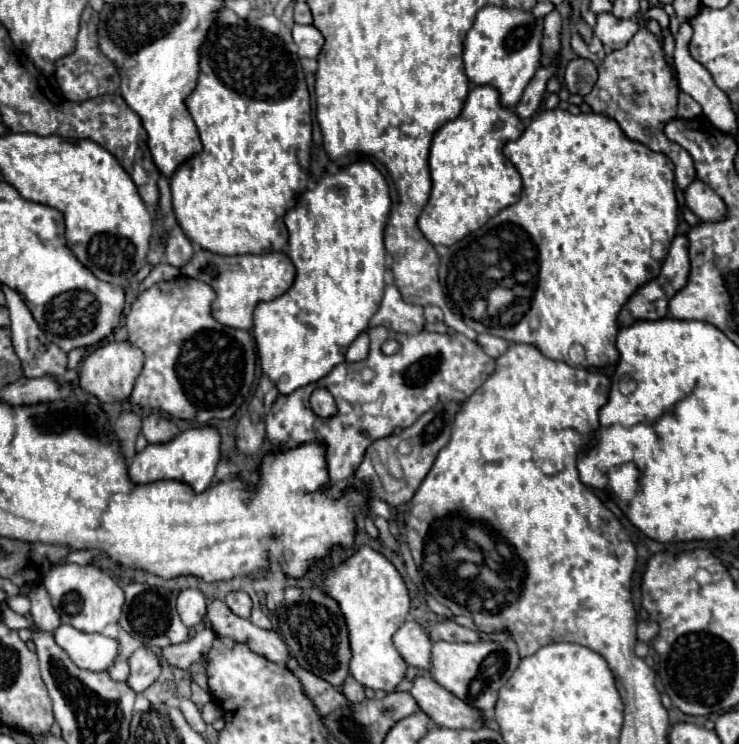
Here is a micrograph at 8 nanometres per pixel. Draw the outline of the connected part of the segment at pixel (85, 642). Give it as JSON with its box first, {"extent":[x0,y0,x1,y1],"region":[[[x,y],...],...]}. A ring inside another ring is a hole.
{"extent":[54,624,118,672],"region":[[[60,624],[54,630],[54,640],[62,650],[66,650],[78,668],[92,672],[102,672],[112,666],[118,654],[116,640],[102,634],[84,634],[74,630],[70,624]]]}

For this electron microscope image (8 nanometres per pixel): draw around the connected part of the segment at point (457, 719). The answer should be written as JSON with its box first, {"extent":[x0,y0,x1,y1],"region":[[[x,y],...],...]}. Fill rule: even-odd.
{"extent":[410,674,482,728],"region":[[[418,674],[410,688],[412,698],[420,710],[442,728],[482,728],[482,714],[472,706],[466,706],[460,698],[454,698],[448,690],[438,686],[430,674]]]}

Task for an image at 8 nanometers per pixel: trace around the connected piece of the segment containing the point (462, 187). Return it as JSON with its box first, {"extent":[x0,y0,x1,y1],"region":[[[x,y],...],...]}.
{"extent":[418,86,522,246],"region":[[[476,86],[468,92],[460,116],[446,122],[434,134],[430,146],[432,192],[418,218],[418,228],[432,246],[456,244],[470,232],[482,228],[502,208],[518,202],[522,178],[506,162],[502,148],[508,140],[522,134],[522,126],[522,120],[512,108],[506,110],[500,106],[498,92],[492,86]]]}

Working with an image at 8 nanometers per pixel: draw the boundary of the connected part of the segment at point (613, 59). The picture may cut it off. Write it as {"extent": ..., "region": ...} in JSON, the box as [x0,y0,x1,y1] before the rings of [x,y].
{"extent":[584,22,696,190],"region":[[[646,22],[640,26],[624,50],[614,50],[602,60],[598,66],[598,82],[594,84],[592,92],[584,96],[584,102],[594,112],[614,118],[630,140],[666,154],[676,166],[676,184],[682,190],[692,184],[696,178],[696,168],[690,154],[682,146],[670,142],[662,130],[662,126],[676,116],[678,82],[672,78],[672,72],[664,62],[660,40],[646,28]]]}

